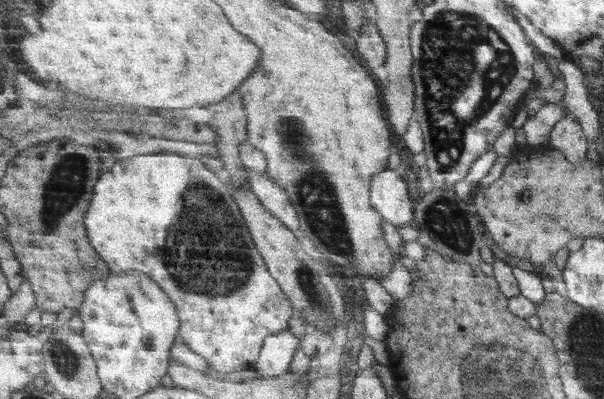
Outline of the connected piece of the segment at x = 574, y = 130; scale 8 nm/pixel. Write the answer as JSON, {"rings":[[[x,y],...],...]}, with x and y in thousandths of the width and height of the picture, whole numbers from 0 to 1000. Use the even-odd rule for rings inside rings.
{"rings":[[[934,291],[917,313],[911,328],[909,361],[947,411],[959,411],[972,398],[974,358],[960,308],[950,296]]]}

